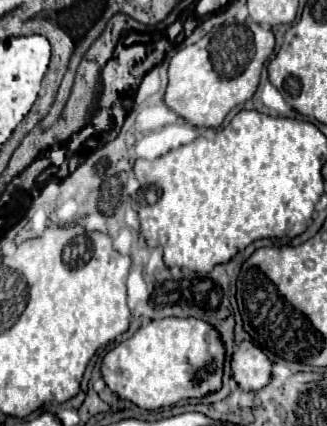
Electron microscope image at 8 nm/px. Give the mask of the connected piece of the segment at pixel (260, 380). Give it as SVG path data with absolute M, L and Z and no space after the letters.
M241 342L233 354L231 370L243 390L261 390L271 380L271 360L251 342Z

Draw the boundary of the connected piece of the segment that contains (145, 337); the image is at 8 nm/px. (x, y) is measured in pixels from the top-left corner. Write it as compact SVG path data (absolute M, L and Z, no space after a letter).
M161 318L139 328L129 340L123 340L113 350L107 352L101 364L101 374L105 384L123 400L131 400L139 408L157 410L163 406L177 404L187 398L203 398L221 388L225 362L225 344L219 330L199 318Z

